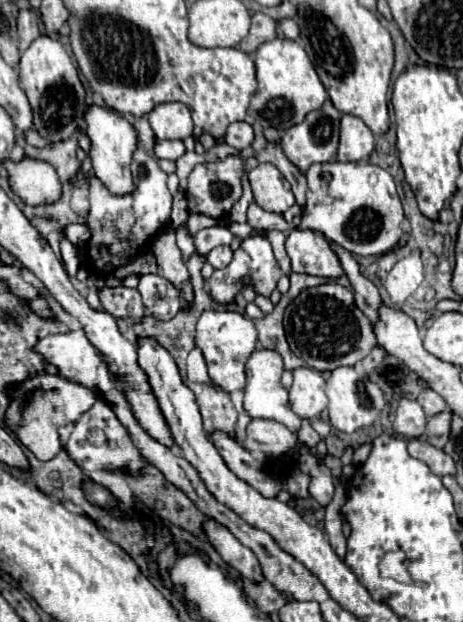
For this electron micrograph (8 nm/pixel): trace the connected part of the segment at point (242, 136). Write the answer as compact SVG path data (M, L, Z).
M233 122L229 128L227 128L227 134L225 134L225 142L233 148L239 148L239 150L245 150L253 144L253 128L247 124L247 122Z

